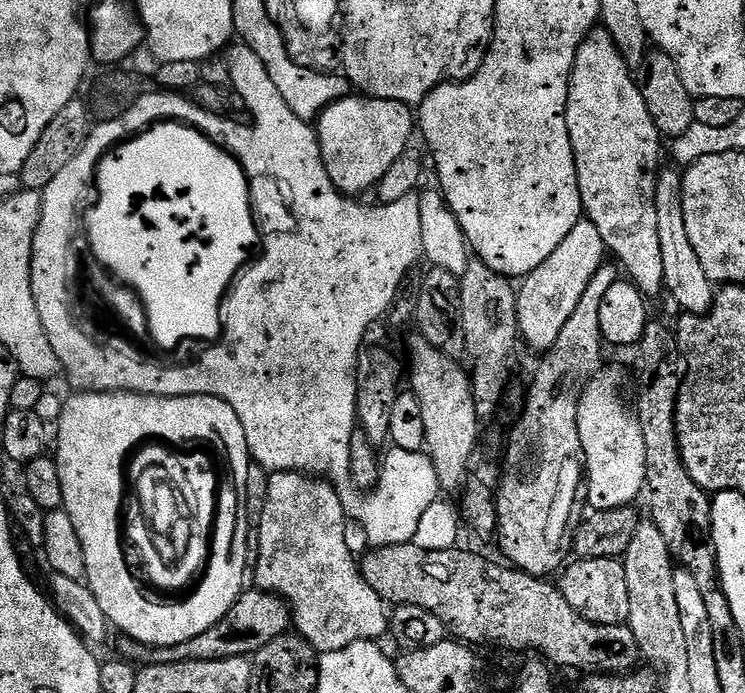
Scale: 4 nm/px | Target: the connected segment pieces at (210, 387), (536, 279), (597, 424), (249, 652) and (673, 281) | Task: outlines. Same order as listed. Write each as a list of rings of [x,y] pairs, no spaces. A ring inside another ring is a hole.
[[[238,42],[238,43],[235,43],[235,44],[234,44],[234,45],[231,45],[231,46],[230,46],[230,47],[229,47],[229,48],[228,48],[228,49],[227,49],[227,52],[226,52],[226,53],[225,53],[225,56],[224,56],[224,57],[225,57],[225,60],[226,60],[226,62],[227,62],[227,66],[228,66],[228,67],[229,67],[229,71],[230,71],[230,78],[231,78],[231,82],[230,82],[230,86],[231,86],[231,88],[232,88],[232,89],[233,89],[233,90],[235,90],[235,91],[236,91],[236,92],[237,92],[237,93],[238,93],[238,94],[240,94],[240,96],[242,96],[242,98],[243,98],[243,100],[244,100],[244,101],[245,101],[245,102],[246,102],[246,107],[247,107],[247,109],[248,109],[248,110],[249,110],[249,113],[251,113],[251,112],[252,112],[252,113],[253,113],[253,114],[254,114],[254,122],[253,122],[253,124],[235,124],[235,122],[234,122],[234,121],[232,121],[232,120],[235,120],[235,119],[232,119],[232,118],[225,118],[225,117],[224,117],[224,116],[223,116],[223,115],[216,115],[216,114],[215,114],[215,113],[213,113],[213,112],[212,112],[212,111],[211,111],[211,110],[205,110],[205,112],[203,112],[203,110],[202,110],[202,109],[200,109],[200,108],[199,108],[199,106],[198,106],[198,105],[196,105],[196,104],[191,104],[191,102],[190,102],[190,101],[188,101],[188,98],[181,98],[181,97],[180,97],[180,96],[179,96],[179,95],[176,95],[176,94],[159,94],[159,95],[160,95],[160,96],[151,96],[151,94],[145,94],[145,95],[143,95],[143,96],[141,96],[141,97],[140,97],[140,99],[139,99],[139,100],[137,100],[137,101],[136,101],[136,104],[135,104],[135,105],[134,105],[134,106],[130,106],[130,110],[126,110],[126,114],[122,114],[122,115],[121,115],[121,116],[120,116],[120,117],[119,117],[119,118],[118,118],[118,119],[117,119],[117,120],[111,120],[111,121],[110,121],[110,122],[106,122],[106,123],[105,123],[105,124],[101,124],[101,123],[97,123],[97,124],[96,124],[96,125],[95,125],[95,127],[93,127],[93,128],[92,128],[92,129],[91,129],[91,131],[89,131],[89,133],[88,133],[88,137],[87,137],[87,138],[86,138],[86,142],[85,142],[85,143],[84,143],[84,144],[83,144],[83,145],[82,145],[82,146],[81,146],[81,147],[80,147],[80,149],[79,149],[79,150],[78,150],[78,154],[74,154],[74,155],[73,155],[73,156],[72,156],[72,157],[71,157],[71,158],[70,158],[70,162],[66,162],[66,166],[62,166],[62,170],[58,170],[58,178],[54,178],[54,182],[50,182],[50,183],[49,183],[49,184],[48,184],[48,185],[46,185],[46,186],[45,186],[45,188],[44,188],[44,189],[42,189],[42,195],[41,195],[41,196],[40,196],[40,201],[41,201],[41,202],[42,202],[42,212],[41,212],[41,214],[40,214],[40,221],[39,221],[39,222],[38,222],[38,228],[37,228],[37,230],[36,230],[36,233],[35,233],[35,234],[34,234],[34,240],[33,240],[33,242],[32,242],[32,261],[31,261],[31,262],[30,262],[30,282],[31,282],[31,283],[32,283],[32,294],[33,294],[33,296],[34,296],[34,306],[36,306],[36,307],[37,307],[37,308],[38,308],[38,318],[40,318],[40,319],[41,319],[41,320],[42,320],[42,326],[43,326],[43,327],[44,327],[44,333],[45,333],[45,334],[46,334],[46,338],[47,338],[47,339],[48,339],[48,341],[49,341],[49,342],[50,342],[50,346],[51,346],[51,347],[52,347],[52,349],[53,349],[53,350],[54,350],[54,354],[55,354],[55,355],[56,355],[56,363],[57,363],[57,365],[59,365],[59,367],[60,367],[60,368],[61,368],[61,369],[62,369],[62,372],[65,372],[65,374],[66,374],[66,375],[68,375],[68,380],[69,380],[69,382],[70,382],[70,383],[72,383],[72,384],[73,384],[73,386],[74,386],[74,387],[73,387],[73,389],[76,389],[76,390],[87,390],[87,391],[89,391],[89,392],[136,392],[136,393],[137,393],[137,394],[138,394],[138,395],[140,395],[140,396],[170,396],[170,397],[173,397],[173,398],[177,398],[177,397],[179,397],[179,396],[213,396],[213,397],[214,397],[214,398],[218,398],[218,399],[219,399],[219,400],[225,400],[225,401],[226,401],[226,402],[227,402],[227,404],[228,404],[228,405],[229,405],[229,406],[230,406],[230,410],[234,410],[234,414],[238,414],[238,422],[242,422],[242,430],[246,430],[246,446],[247,446],[247,447],[248,447],[248,454],[249,454],[249,457],[251,457],[251,459],[252,459],[252,460],[253,460],[253,461],[255,461],[255,463],[257,463],[257,464],[260,464],[260,465],[262,465],[262,466],[263,466],[263,468],[265,468],[265,469],[266,469],[266,471],[268,471],[268,473],[269,473],[269,474],[271,474],[271,473],[274,473],[274,472],[303,472],[303,473],[305,473],[305,474],[315,474],[315,475],[316,475],[316,476],[317,476],[317,477],[320,477],[320,478],[327,478],[327,479],[328,479],[328,480],[329,480],[329,481],[330,481],[330,483],[331,483],[331,485],[332,485],[332,487],[333,487],[333,488],[335,488],[335,490],[336,490],[336,492],[337,492],[337,493],[338,493],[338,495],[339,495],[339,496],[340,496],[340,501],[341,501],[341,502],[342,502],[342,506],[343,506],[343,507],[344,507],[344,514],[345,514],[345,517],[347,517],[347,519],[348,519],[348,520],[349,520],[349,521],[352,521],[352,522],[355,522],[355,520],[357,520],[357,522],[358,522],[358,523],[360,523],[360,528],[361,528],[361,530],[362,530],[362,531],[364,531],[364,536],[365,536],[365,538],[366,538],[366,539],[368,539],[368,540],[369,540],[369,542],[370,542],[370,543],[372,543],[372,545],[371,545],[371,547],[372,547],[372,548],[373,548],[373,549],[377,549],[377,548],[385,548],[385,547],[386,547],[386,546],[394,546],[394,545],[395,545],[395,544],[406,544],[406,543],[409,543],[409,542],[411,542],[411,541],[412,541],[412,539],[413,539],[413,538],[414,538],[414,534],[415,534],[415,533],[416,533],[416,531],[417,531],[417,530],[418,530],[418,521],[420,521],[420,519],[422,519],[422,514],[426,514],[426,509],[427,509],[427,508],[428,508],[428,507],[429,507],[429,506],[431,506],[431,505],[432,505],[432,503],[433,503],[433,502],[435,502],[435,500],[436,500],[436,499],[438,499],[438,485],[437,485],[437,482],[436,482],[436,471],[435,471],[435,470],[434,470],[434,466],[433,466],[433,465],[432,465],[432,459],[431,459],[431,458],[429,458],[429,457],[428,457],[428,455],[427,455],[427,454],[425,454],[425,453],[424,453],[424,452],[407,452],[407,451],[406,451],[406,450],[402,450],[402,449],[401,449],[401,448],[398,448],[398,447],[393,447],[393,448],[392,448],[392,449],[391,449],[391,451],[392,451],[392,453],[390,453],[390,454],[389,454],[389,456],[388,456],[388,464],[387,464],[387,460],[386,460],[386,463],[385,463],[385,464],[384,464],[384,465],[383,465],[383,467],[381,467],[381,470],[380,470],[380,480],[379,480],[379,482],[377,482],[377,484],[376,484],[376,487],[375,487],[375,488],[374,488],[374,489],[373,489],[373,490],[371,490],[371,491],[365,491],[365,492],[363,492],[363,491],[361,491],[361,490],[359,490],[359,488],[356,488],[356,487],[355,487],[355,485],[354,485],[354,484],[353,484],[353,483],[352,483],[352,478],[351,478],[351,471],[350,471],[350,440],[351,440],[351,434],[352,434],[352,432],[353,432],[353,431],[355,431],[355,430],[356,430],[356,429],[357,429],[357,428],[358,428],[358,425],[357,425],[357,423],[356,423],[356,367],[357,367],[357,366],[358,366],[358,358],[359,358],[359,357],[360,357],[360,349],[361,349],[361,348],[363,348],[363,347],[365,347],[365,344],[366,344],[366,340],[364,340],[364,335],[366,335],[366,334],[367,334],[367,332],[368,332],[368,327],[370,327],[370,326],[371,326],[371,324],[372,324],[372,323],[374,323],[374,322],[375,322],[375,320],[376,320],[376,319],[378,319],[378,318],[379,318],[379,316],[380,316],[380,319],[381,319],[381,318],[384,318],[384,317],[387,317],[387,314],[388,314],[388,307],[390,307],[390,305],[391,305],[391,304],[392,304],[392,303],[393,303],[393,302],[394,302],[394,296],[395,296],[395,295],[396,295],[396,293],[397,293],[397,291],[398,291],[398,286],[399,286],[399,283],[400,283],[400,282],[402,282],[402,280],[403,280],[403,278],[404,278],[404,276],[405,276],[405,275],[407,275],[407,273],[408,273],[408,271],[410,271],[410,270],[411,270],[411,268],[412,268],[412,267],[414,267],[414,266],[416,266],[416,265],[419,265],[419,264],[420,264],[420,263],[421,263],[421,260],[422,260],[422,210],[421,210],[421,209],[420,209],[420,197],[419,197],[419,195],[416,195],[416,194],[413,194],[413,195],[410,195],[410,196],[407,196],[407,197],[406,197],[406,198],[398,198],[398,202],[394,202],[394,203],[393,203],[393,204],[381,204],[381,203],[379,203],[379,204],[374,204],[374,206],[364,206],[364,205],[362,205],[362,204],[360,204],[360,202],[361,202],[361,201],[358,201],[358,200],[357,200],[357,199],[354,199],[354,198],[353,198],[353,197],[348,197],[348,196],[345,196],[345,194],[343,194],[343,193],[341,193],[341,192],[340,192],[340,191],[338,191],[338,189],[337,189],[337,188],[336,188],[336,187],[335,187],[335,186],[334,186],[334,184],[333,184],[333,180],[332,180],[332,179],[331,179],[331,178],[330,178],[330,176],[329,176],[329,174],[328,174],[328,173],[327,173],[327,172],[326,172],[326,170],[325,170],[325,163],[324,163],[324,162],[322,162],[322,156],[321,156],[321,148],[320,148],[320,144],[319,144],[319,143],[318,143],[318,142],[317,142],[317,136],[316,136],[316,131],[315,131],[315,129],[314,129],[314,128],[313,128],[313,127],[312,127],[312,126],[311,126],[311,125],[310,125],[310,124],[309,124],[309,123],[308,123],[308,122],[307,122],[307,121],[304,121],[304,120],[302,120],[302,119],[300,119],[300,118],[298,118],[298,116],[297,116],[297,115],[296,115],[296,114],[294,114],[294,110],[291,110],[291,108],[290,108],[290,106],[288,106],[288,105],[286,105],[286,102],[285,102],[285,101],[283,101],[283,99],[282,99],[282,94],[281,94],[281,93],[279,93],[279,91],[278,91],[278,90],[277,90],[277,89],[276,89],[276,87],[274,87],[274,82],[273,82],[273,81],[271,81],[271,77],[270,77],[270,74],[268,74],[268,73],[267,73],[267,71],[266,71],[266,66],[262,66],[262,61],[261,61],[261,60],[260,60],[260,59],[258,59],[258,54],[256,54],[256,53],[255,53],[255,52],[254,52],[254,50],[251,50],[251,48],[250,48],[250,47],[247,47],[247,46],[245,46],[245,45],[244,45],[244,44],[241,44],[241,43],[239,43],[239,42]],[[217,135],[221,135],[221,137],[222,137],[222,138],[226,138],[226,142],[227,142],[227,143],[229,143],[229,144],[232,144],[232,148],[236,148],[236,152],[239,152],[239,156],[240,156],[240,158],[241,158],[241,160],[244,160],[244,164],[246,164],[246,165],[247,165],[247,167],[248,167],[248,172],[250,172],[250,173],[251,173],[251,178],[252,178],[252,185],[253,185],[253,187],[254,187],[254,189],[255,189],[255,193],[256,193],[256,200],[257,200],[257,204],[258,204],[258,205],[259,205],[259,208],[260,208],[260,214],[261,214],[261,215],[262,215],[262,216],[263,216],[263,219],[264,219],[264,232],[265,232],[265,233],[267,233],[267,236],[268,236],[268,240],[266,240],[266,244],[248,244],[248,240],[246,240],[246,232],[248,232],[248,204],[234,204],[234,202],[232,202],[232,200],[230,200],[230,198],[228,198],[228,196],[226,196],[226,194],[222,194],[222,192],[216,192],[216,136],[217,136]],[[93,340],[97,340],[97,342],[98,342],[98,343],[100,343],[100,344],[109,344],[109,346],[110,346],[110,347],[112,347],[112,348],[121,348],[121,350],[122,350],[122,351],[124,351],[124,353],[122,353],[122,352],[120,352],[120,351],[118,351],[118,350],[114,350],[114,349],[112,349],[112,348],[104,348],[104,347],[103,347],[103,346],[102,346],[102,345],[100,345],[100,344],[98,344],[98,343],[96,343],[96,342],[94,342],[94,341],[93,341]]]
[[[581,218],[566,234],[562,246],[538,266],[531,274],[519,281],[516,294],[516,317],[520,327],[519,335],[540,354],[548,351],[558,342],[558,334],[562,334],[562,326],[574,314],[582,294],[586,294],[586,286],[590,286],[590,278],[598,274],[598,270],[606,263],[606,249],[602,242],[602,234],[598,234],[598,226],[586,218]]]
[[[605,367],[596,373],[580,393],[578,406],[578,434],[584,455],[582,463],[586,473],[586,496],[592,512],[605,512],[615,508],[626,508],[633,503],[636,495],[645,491],[646,485],[646,442],[642,438],[642,426],[636,419],[635,411],[624,401],[620,393],[620,376],[614,369]]]
[[[245,590],[240,593],[240,597],[236,599],[234,606],[230,606],[230,610],[226,610],[226,614],[222,614],[218,623],[210,626],[210,630],[202,630],[202,634],[198,634],[195,638],[190,638],[186,642],[165,648],[153,648],[150,652],[146,644],[120,638],[120,641],[115,641],[114,648],[123,659],[136,666],[143,665],[149,659],[149,657],[147,658],[148,655],[152,655],[150,660],[154,664],[214,662],[226,658],[251,658],[256,655],[258,650],[262,650],[262,646],[274,642],[274,638],[278,638],[283,632],[289,631],[289,628],[288,603],[281,596],[276,596],[272,592]]]
[[[675,167],[667,168],[656,177],[658,239],[662,242],[664,287],[667,295],[672,296],[685,313],[703,316],[712,309],[714,285],[710,278],[706,278],[706,270],[702,270],[702,262],[698,262],[698,254],[694,251],[694,246],[690,246],[690,238],[686,234],[686,218],[682,218],[683,175]]]

